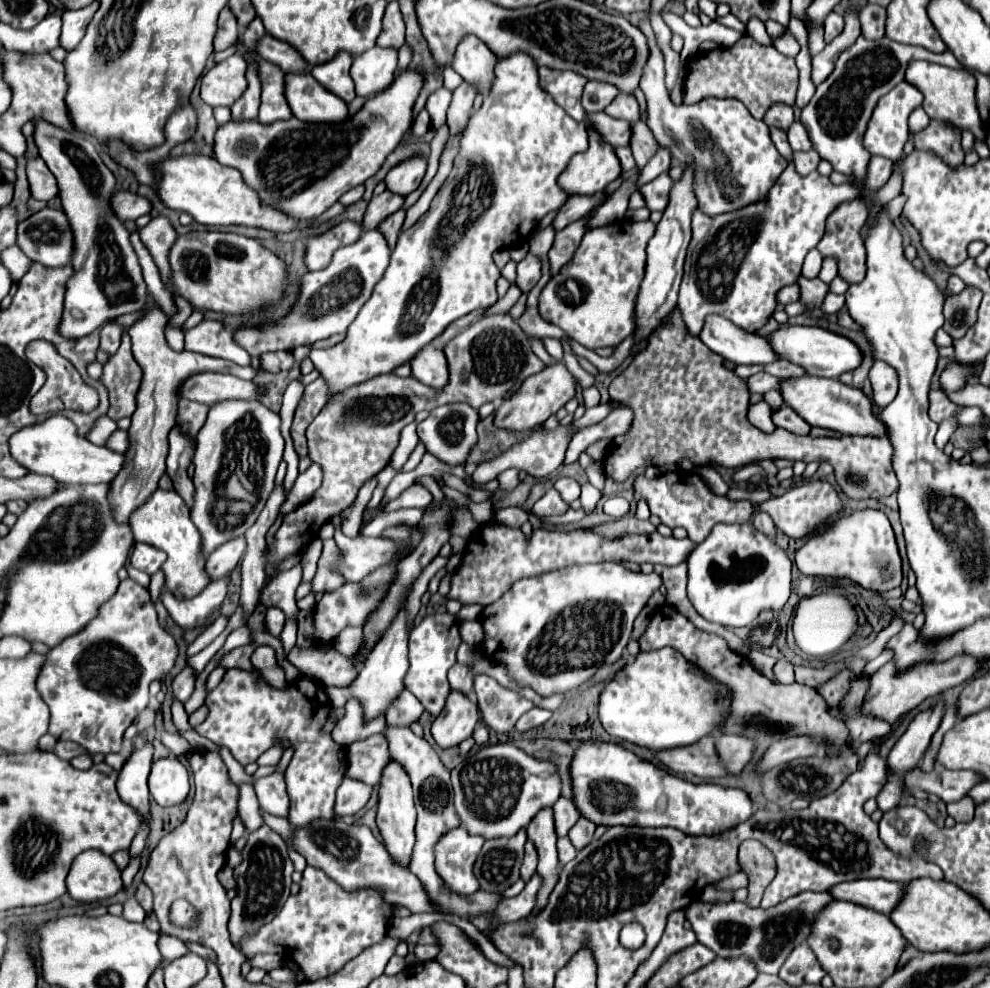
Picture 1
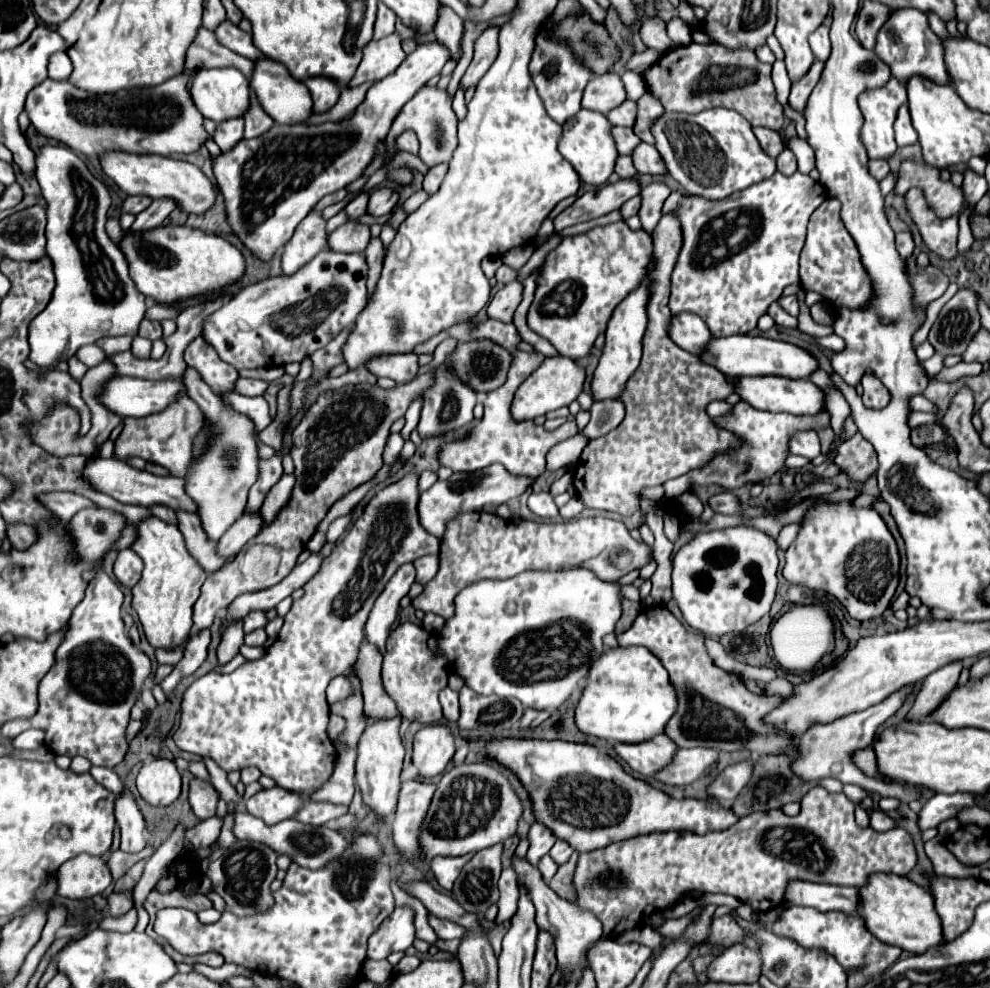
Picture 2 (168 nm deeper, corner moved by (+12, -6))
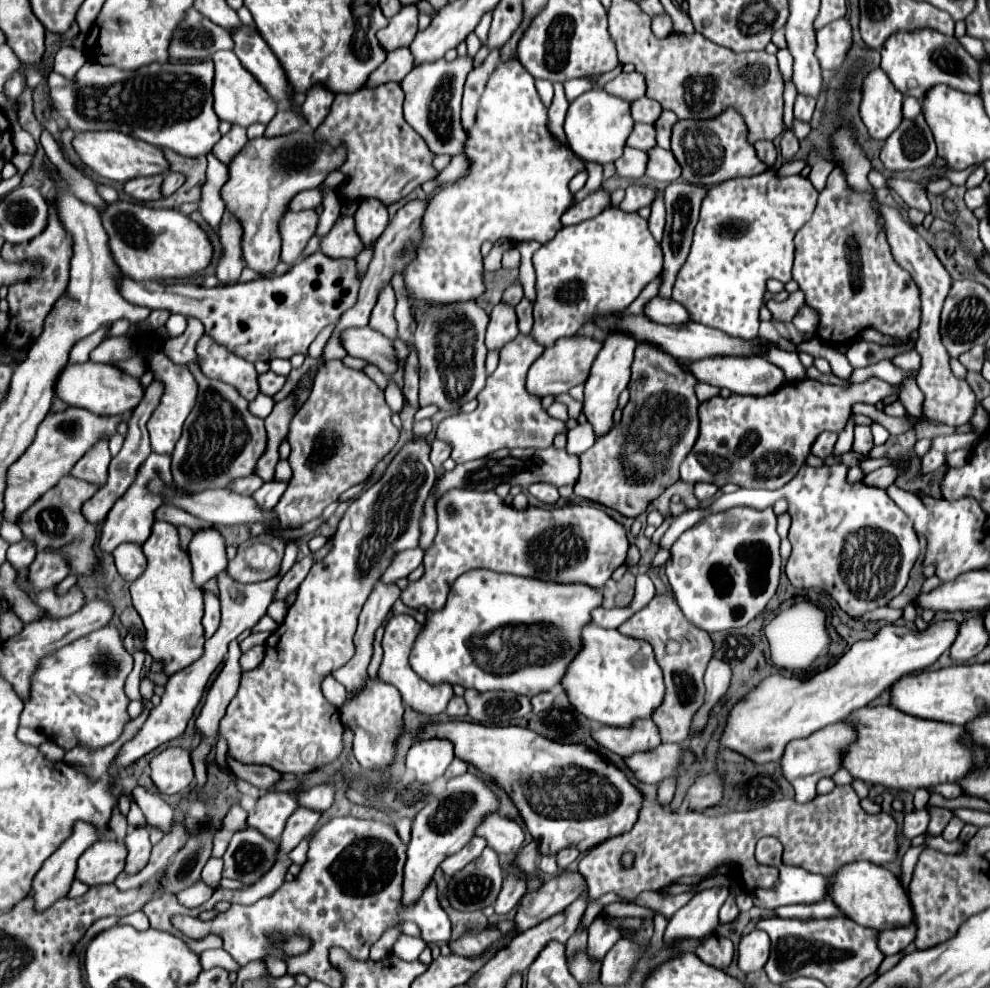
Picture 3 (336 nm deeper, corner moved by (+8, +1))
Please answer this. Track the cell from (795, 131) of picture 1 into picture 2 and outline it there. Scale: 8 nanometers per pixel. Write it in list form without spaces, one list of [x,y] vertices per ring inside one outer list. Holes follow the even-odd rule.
[[[801,138],[789,140],[787,146],[789,146],[791,152],[795,152],[795,156],[797,156],[797,164],[799,164],[797,170],[799,170],[801,174],[809,174],[809,172],[815,168],[815,156],[813,156],[811,146],[809,146],[805,140],[801,140]]]

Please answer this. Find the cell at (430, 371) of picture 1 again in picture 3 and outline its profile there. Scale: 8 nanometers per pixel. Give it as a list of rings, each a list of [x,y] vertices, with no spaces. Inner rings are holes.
[[[371,327],[347,331],[347,335],[343,335],[343,347],[347,347],[347,353],[351,357],[359,357],[379,367],[387,377],[391,377],[399,369],[393,341],[379,331],[373,331]]]

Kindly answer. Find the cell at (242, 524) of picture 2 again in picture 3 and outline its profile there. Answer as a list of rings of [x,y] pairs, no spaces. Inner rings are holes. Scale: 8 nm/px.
[[[269,481],[269,483],[263,483],[263,487],[257,489],[251,497],[255,499],[255,503],[257,503],[261,509],[269,511],[269,509],[273,509],[273,507],[277,505],[277,501],[279,501],[281,495],[285,493],[285,489],[287,489],[287,483]]]

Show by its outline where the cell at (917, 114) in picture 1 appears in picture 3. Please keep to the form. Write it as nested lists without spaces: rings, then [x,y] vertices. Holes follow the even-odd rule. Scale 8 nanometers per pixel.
[[[905,97],[903,101],[903,117],[905,119],[915,119],[921,113],[921,101],[915,97]]]

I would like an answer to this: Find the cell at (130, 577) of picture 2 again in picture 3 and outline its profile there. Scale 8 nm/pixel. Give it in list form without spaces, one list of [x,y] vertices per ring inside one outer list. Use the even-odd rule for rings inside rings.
[[[137,543],[119,545],[113,551],[113,557],[115,557],[115,565],[117,565],[119,575],[129,583],[135,581],[147,567],[147,559],[141,551],[141,545],[137,545]]]

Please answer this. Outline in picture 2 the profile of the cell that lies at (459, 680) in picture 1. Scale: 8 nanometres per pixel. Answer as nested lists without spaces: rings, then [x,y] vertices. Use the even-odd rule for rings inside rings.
[[[445,688],[439,694],[439,700],[441,700],[441,708],[443,708],[443,718],[447,722],[457,722],[457,718],[459,718],[459,694],[453,692],[451,688]]]

